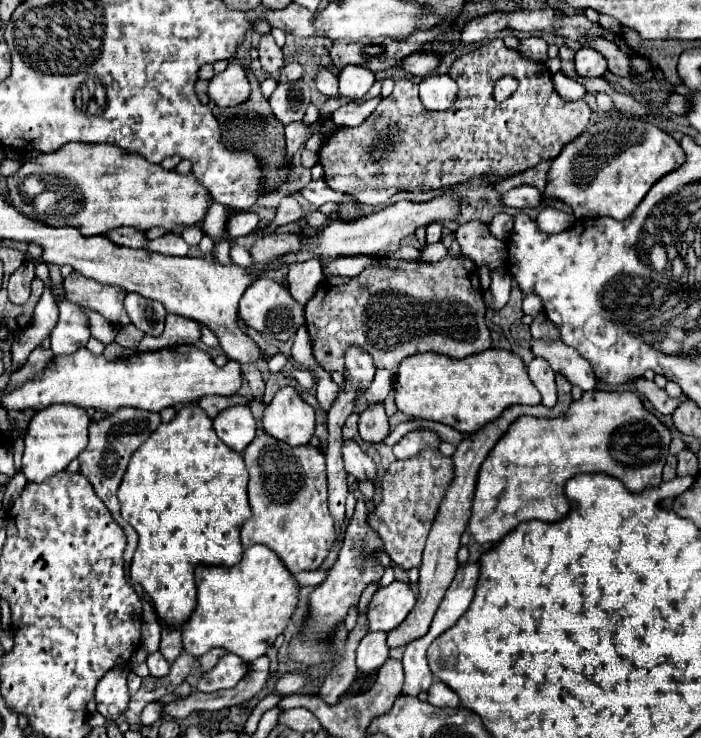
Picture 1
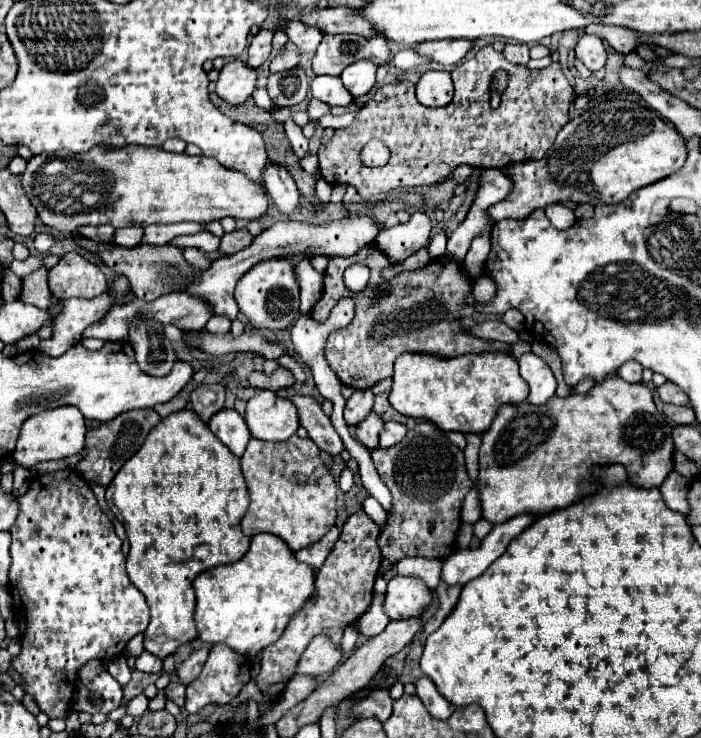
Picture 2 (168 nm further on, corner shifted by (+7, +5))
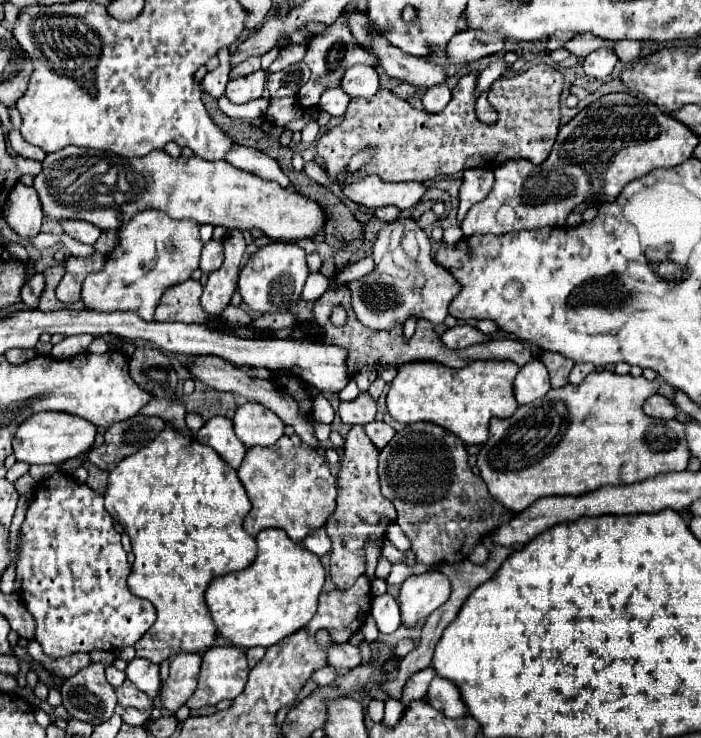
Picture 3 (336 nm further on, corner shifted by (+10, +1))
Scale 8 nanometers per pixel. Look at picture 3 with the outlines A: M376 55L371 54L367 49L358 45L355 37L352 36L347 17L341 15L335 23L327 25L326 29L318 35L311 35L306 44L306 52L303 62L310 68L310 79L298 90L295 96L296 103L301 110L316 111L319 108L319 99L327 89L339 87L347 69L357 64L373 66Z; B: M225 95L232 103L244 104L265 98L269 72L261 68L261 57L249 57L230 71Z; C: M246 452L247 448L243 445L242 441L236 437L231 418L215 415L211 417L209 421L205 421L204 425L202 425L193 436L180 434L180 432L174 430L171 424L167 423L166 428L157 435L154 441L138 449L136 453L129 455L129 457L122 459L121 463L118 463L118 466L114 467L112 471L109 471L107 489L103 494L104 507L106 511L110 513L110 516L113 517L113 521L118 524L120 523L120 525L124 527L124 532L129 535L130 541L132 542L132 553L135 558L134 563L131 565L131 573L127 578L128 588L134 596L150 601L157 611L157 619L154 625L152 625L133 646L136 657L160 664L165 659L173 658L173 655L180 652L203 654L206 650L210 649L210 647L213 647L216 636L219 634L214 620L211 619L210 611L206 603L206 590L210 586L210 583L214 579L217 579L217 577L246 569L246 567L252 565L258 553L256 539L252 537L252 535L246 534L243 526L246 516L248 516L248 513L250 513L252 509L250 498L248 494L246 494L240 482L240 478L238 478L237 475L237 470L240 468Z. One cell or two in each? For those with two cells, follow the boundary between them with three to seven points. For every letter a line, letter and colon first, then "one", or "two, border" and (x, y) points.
A: one
B: two, border (260, 67), (258, 70), (245, 76), (230, 80)
C: two, border (192, 436), (202, 444), (208, 445), (229, 466), (236, 470)

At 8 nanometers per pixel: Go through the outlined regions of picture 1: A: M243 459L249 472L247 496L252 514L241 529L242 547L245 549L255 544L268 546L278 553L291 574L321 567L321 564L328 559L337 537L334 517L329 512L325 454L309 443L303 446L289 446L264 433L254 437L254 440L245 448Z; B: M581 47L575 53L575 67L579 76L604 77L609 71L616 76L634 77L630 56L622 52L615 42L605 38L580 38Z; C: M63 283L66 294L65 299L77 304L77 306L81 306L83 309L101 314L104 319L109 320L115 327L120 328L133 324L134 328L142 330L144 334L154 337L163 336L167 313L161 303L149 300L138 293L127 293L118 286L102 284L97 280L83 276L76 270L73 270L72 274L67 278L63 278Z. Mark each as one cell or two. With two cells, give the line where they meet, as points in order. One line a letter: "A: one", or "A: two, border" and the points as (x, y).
A: one
B: two, border (586, 46), (594, 47), (603, 56), (609, 70)
C: two, border (126, 292), (123, 308), (131, 323)

